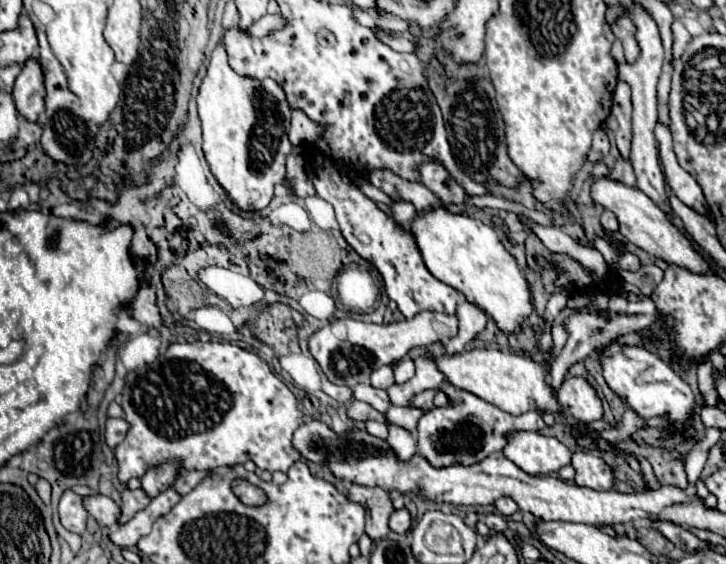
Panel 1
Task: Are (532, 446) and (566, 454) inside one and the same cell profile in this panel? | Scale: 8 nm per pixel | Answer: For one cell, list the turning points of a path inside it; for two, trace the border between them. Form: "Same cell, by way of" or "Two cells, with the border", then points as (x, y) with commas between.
Same cell, by way of (532, 451), (552, 454)

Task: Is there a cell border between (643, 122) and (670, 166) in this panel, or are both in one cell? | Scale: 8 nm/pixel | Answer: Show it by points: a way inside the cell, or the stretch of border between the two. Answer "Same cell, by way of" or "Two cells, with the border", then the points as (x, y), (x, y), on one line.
Two cells, with the border (659, 120), (656, 123), (656, 126), (654, 127), (654, 137), (658, 142), (658, 153), (660, 156), (660, 163), (667, 184)

